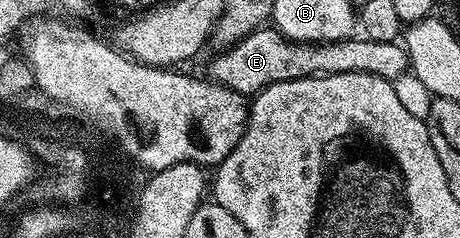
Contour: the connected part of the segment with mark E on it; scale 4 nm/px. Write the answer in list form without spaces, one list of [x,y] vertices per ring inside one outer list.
[[[262,26],[243,37],[239,43],[218,51],[218,56],[209,64],[208,79],[227,86],[241,96],[252,98],[275,82],[298,80],[308,76],[331,74],[375,74],[384,80],[400,81],[401,75],[410,71],[409,55],[404,43],[392,40],[379,42],[364,38],[332,40],[329,44],[300,44],[288,40],[273,26]]]

